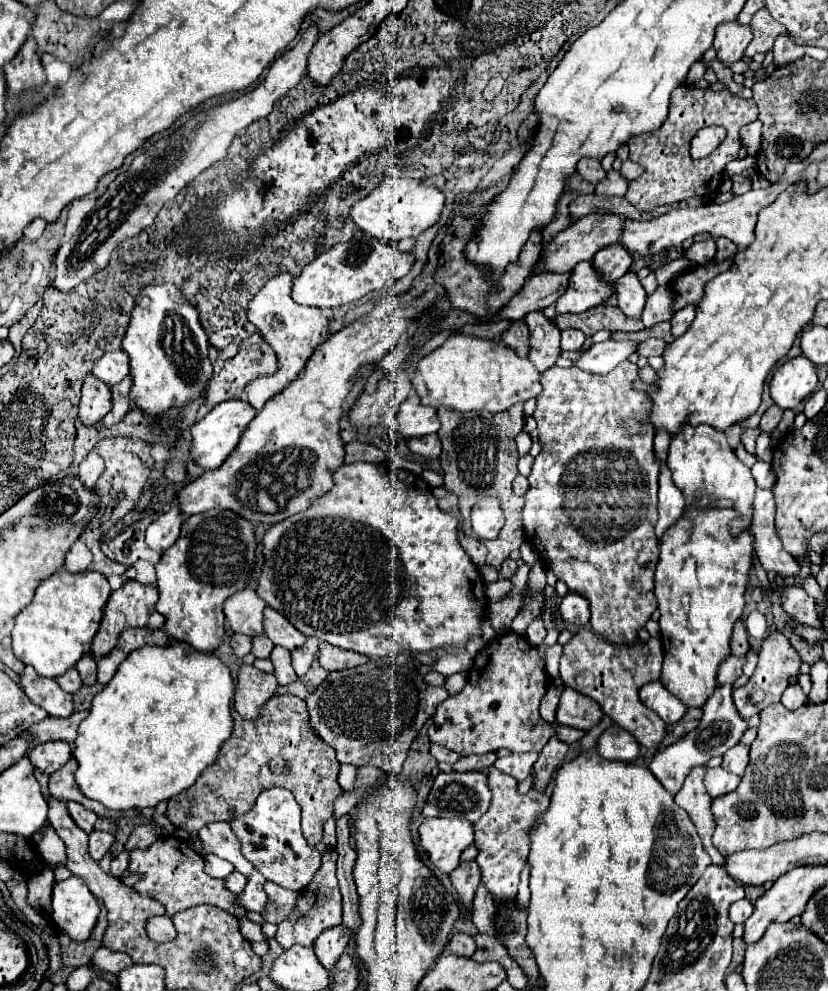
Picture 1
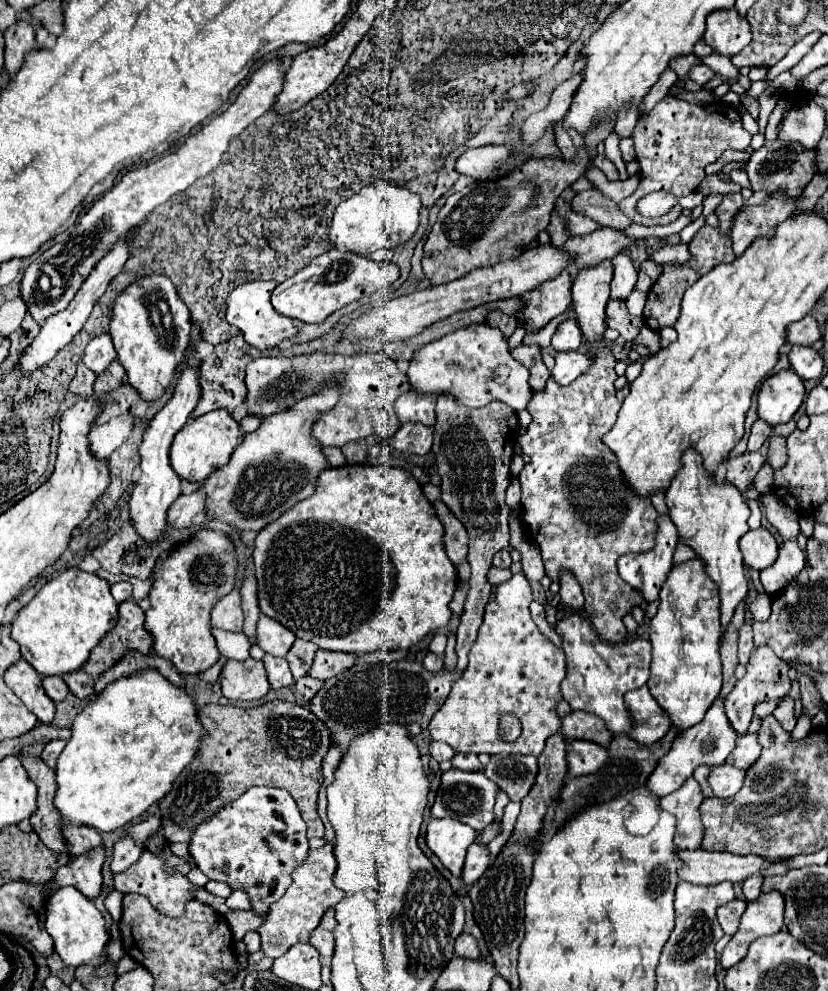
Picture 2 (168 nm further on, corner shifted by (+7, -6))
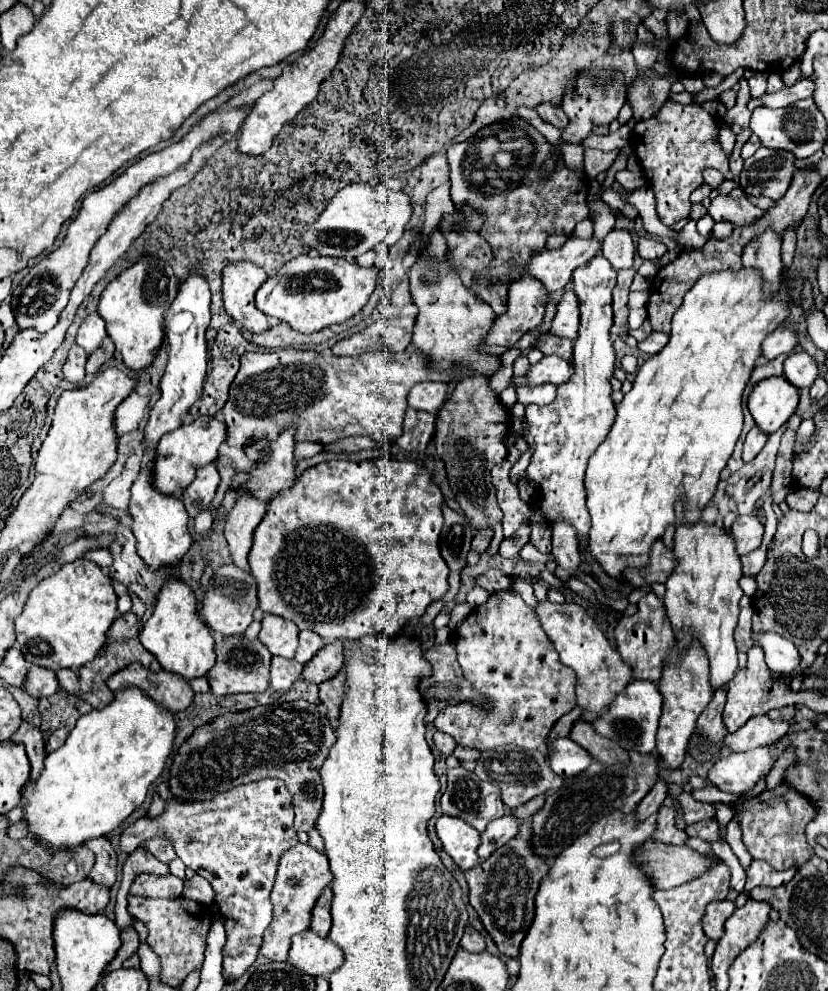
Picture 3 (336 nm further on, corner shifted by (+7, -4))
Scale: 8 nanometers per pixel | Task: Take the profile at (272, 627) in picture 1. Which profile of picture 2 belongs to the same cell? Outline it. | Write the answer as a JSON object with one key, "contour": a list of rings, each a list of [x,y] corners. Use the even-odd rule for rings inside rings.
{"contour":[[[261,614],[257,622],[257,644],[273,656],[285,656],[295,642],[295,634],[277,620]]]}

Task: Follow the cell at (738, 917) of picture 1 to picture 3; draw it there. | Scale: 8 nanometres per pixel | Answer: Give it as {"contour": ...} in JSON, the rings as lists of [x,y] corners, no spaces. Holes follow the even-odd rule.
{"contour":[[[729,900],[709,902],[709,906],[705,908],[705,914],[703,914],[703,930],[705,930],[707,938],[719,940],[723,936],[723,924],[733,912],[735,912],[735,904]]]}

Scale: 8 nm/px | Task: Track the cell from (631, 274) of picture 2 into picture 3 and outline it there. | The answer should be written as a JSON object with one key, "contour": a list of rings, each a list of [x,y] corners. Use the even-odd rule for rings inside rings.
{"contour":[[[615,228],[605,236],[603,256],[611,262],[615,270],[631,268],[633,254],[635,254],[635,246],[633,246],[631,234],[627,232],[627,228]]]}

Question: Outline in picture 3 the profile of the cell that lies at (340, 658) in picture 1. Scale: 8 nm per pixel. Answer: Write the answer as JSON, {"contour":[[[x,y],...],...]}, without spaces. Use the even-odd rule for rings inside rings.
{"contour":[[[337,640],[337,642],[325,644],[313,656],[313,660],[309,660],[303,666],[301,678],[307,684],[323,684],[325,680],[333,678],[341,668],[343,668],[343,644]]]}

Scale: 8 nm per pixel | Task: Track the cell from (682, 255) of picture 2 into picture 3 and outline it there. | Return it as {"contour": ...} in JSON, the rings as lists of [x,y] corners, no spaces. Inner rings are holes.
{"contour":[[[641,236],[639,242],[637,242],[637,254],[643,258],[643,260],[655,260],[655,258],[661,258],[663,254],[667,252],[665,244],[651,238],[651,236]]]}

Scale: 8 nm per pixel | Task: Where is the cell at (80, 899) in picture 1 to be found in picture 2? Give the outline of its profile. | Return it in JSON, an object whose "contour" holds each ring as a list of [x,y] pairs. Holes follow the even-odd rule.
{"contour":[[[73,886],[59,888],[49,900],[47,900],[47,920],[45,928],[55,940],[55,952],[61,956],[61,960],[67,966],[81,966],[81,964],[99,964],[105,958],[105,944],[109,942],[109,934],[105,930],[105,920],[101,912],[95,908],[95,904],[83,896],[81,892],[75,892]]]}

